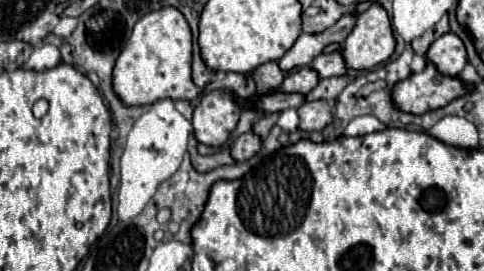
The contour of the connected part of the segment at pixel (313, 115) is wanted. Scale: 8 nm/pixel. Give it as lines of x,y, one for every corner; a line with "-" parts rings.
310,101
298,107
300,129
302,131
320,131
332,121
332,103
328,101

